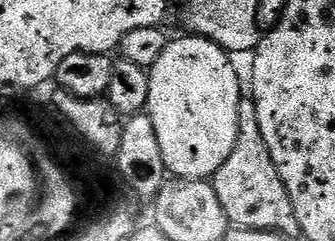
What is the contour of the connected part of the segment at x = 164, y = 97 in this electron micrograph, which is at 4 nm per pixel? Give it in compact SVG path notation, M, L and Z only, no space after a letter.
M184 34L181 40L169 39L162 58L154 62L150 78L150 98L146 113L153 120L161 146L162 162L173 177L181 180L208 180L230 158L240 133L240 76L232 65L233 57L212 40Z

